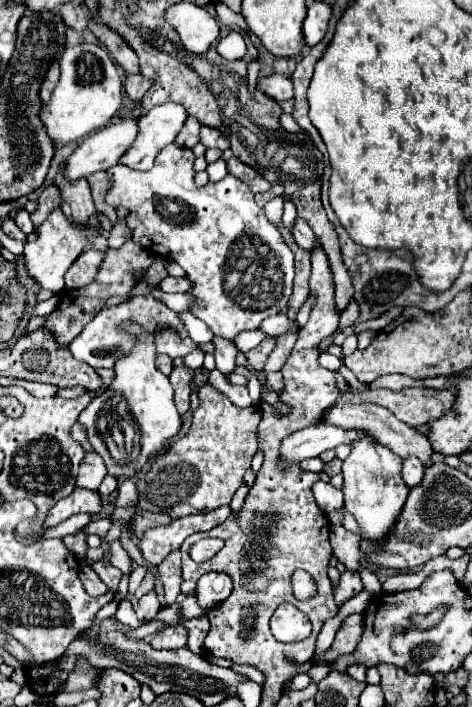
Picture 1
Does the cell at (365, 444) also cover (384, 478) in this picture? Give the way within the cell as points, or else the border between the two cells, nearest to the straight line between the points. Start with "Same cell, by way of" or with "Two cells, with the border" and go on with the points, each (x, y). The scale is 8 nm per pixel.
Same cell, by way of (372, 463)

